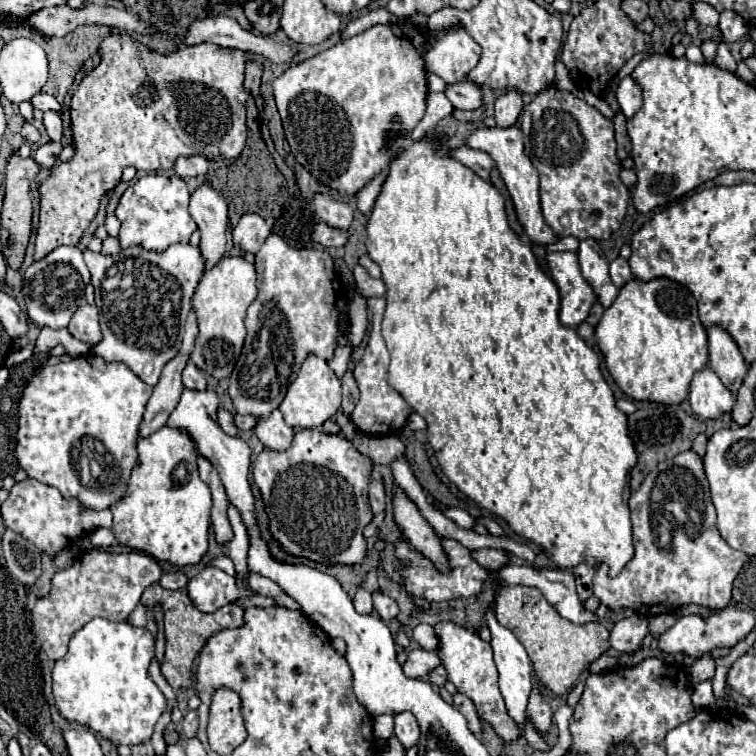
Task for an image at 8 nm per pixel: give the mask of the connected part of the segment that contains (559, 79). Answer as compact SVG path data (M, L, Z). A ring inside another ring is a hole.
M558 59L556 61L556 79L554 79L554 87L556 89L564 89L564 91L572 91L572 81L570 81L570 75L568 75L568 69L566 65Z

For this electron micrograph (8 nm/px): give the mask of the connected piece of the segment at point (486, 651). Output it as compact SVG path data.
M450 621L438 623L434 629L436 629L436 635L440 639L440 659L448 671L448 679L456 685L456 689L460 693L464 693L472 699L480 719L492 725L492 729L496 731L496 735L502 739L504 745L514 743L520 737L520 731L518 731L516 721L508 715L502 693L498 689L498 671L496 671L494 659L492 659L490 643L482 641L474 631L462 629Z

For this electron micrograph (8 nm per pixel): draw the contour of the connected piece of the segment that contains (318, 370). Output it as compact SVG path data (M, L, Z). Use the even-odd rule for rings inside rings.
M308 355L298 371L298 377L290 383L288 393L280 405L280 411L284 415L284 421L294 429L320 427L324 421L336 415L336 411L340 409L340 401L342 393L340 393L340 379L336 377L336 373L330 371L326 359Z

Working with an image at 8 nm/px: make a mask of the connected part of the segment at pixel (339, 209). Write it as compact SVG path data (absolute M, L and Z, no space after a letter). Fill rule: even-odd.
M316 195L314 197L314 209L316 209L316 215L328 225L328 227L334 227L334 229L342 229L346 231L354 219L354 211L350 209L348 203L344 201L336 201L336 199L330 199L326 195Z

